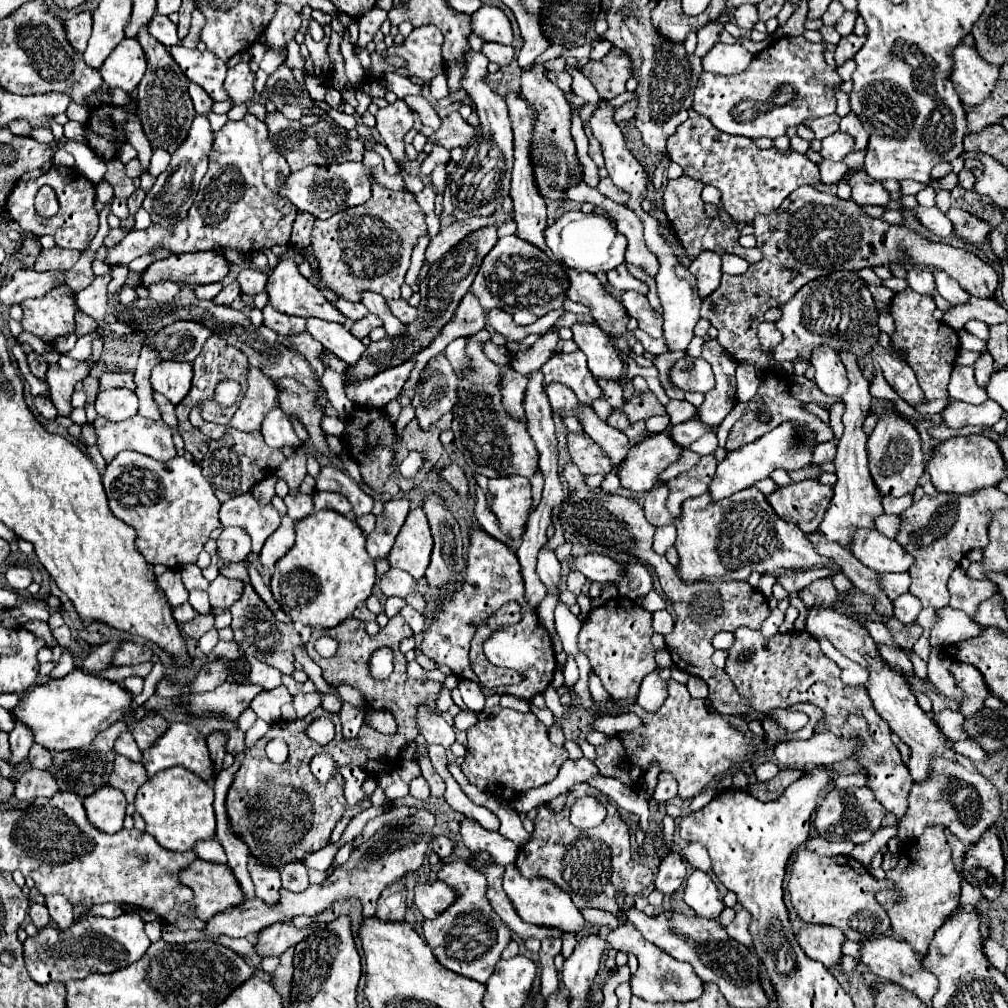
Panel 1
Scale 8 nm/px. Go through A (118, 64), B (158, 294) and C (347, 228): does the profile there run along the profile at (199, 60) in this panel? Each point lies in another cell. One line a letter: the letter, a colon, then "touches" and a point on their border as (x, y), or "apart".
A: apart
B: apart
C: apart

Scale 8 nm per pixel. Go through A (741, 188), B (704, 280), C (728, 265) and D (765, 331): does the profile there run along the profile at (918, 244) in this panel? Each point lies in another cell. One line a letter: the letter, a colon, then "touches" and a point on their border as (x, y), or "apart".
A: touches (784, 201)
B: touches (714, 290)
C: touches (736, 274)
D: touches (759, 341)

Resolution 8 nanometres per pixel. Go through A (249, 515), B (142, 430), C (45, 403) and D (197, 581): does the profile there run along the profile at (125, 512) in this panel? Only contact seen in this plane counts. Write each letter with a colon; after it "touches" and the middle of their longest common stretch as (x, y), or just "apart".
A: touches (218, 515)
B: touches (142, 454)
C: apart
D: touches (187, 564)

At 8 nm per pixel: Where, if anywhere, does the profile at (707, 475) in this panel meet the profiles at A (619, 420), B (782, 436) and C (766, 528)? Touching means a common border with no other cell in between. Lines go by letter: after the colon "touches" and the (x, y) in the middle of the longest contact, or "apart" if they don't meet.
A: apart
B: touches (713, 478)
C: touches (681, 504)

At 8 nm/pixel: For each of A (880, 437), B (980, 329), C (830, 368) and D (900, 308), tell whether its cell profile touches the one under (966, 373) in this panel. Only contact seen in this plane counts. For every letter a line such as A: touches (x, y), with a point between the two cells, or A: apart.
A: apart
B: apart
C: apart
D: touches (949, 379)

